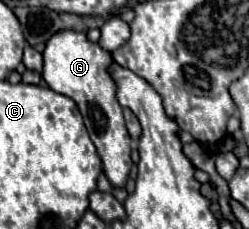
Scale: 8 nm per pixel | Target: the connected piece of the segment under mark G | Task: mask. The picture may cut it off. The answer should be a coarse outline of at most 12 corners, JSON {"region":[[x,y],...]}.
{"region":[[57,32],[43,80],[71,98],[111,186],[125,186],[131,138],[113,56],[85,32]]}

